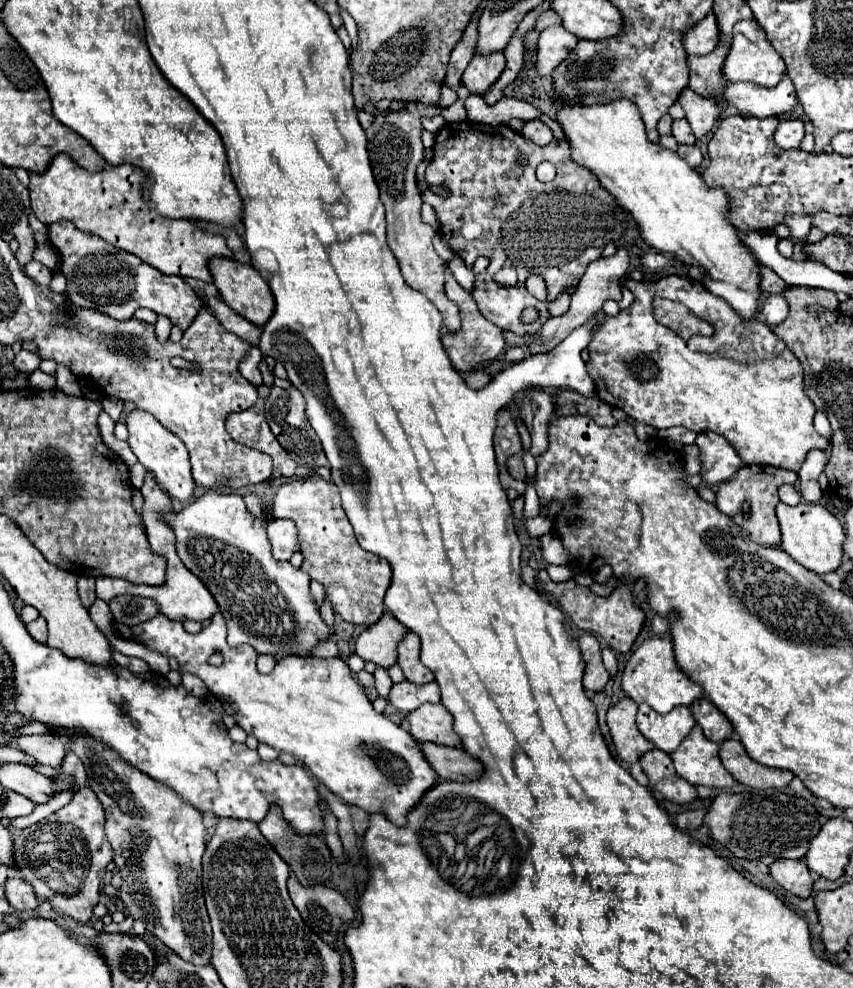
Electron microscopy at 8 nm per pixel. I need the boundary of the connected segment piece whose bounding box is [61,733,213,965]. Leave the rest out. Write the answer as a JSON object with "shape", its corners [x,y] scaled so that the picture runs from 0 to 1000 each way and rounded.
{"shape":[[[74,742],[72,746],[79,746],[83,750],[83,760],[88,760],[100,774],[104,797],[121,813],[125,827],[123,843],[135,861],[132,871],[144,888],[140,910],[151,918],[151,926],[156,930],[170,930],[172,942],[217,973],[224,973],[226,977],[247,975],[247,934],[236,900],[236,867],[240,861],[240,837],[236,823],[229,821],[226,815],[219,815],[219,811],[210,809],[203,799],[196,799],[196,795],[172,786],[168,780],[144,770],[128,754],[86,742]]]}

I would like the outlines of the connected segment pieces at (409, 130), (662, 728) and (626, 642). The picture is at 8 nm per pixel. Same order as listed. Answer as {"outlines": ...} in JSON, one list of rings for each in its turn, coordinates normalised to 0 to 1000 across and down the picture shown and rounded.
{"outlines":[[[[479,104],[475,112],[456,114],[454,118],[442,118],[437,127],[430,131],[433,141],[433,161],[440,175],[440,183],[447,193],[447,203],[454,212],[454,244],[458,254],[463,256],[470,276],[475,284],[503,301],[503,305],[519,317],[519,327],[526,337],[538,335],[538,311],[524,303],[522,299],[522,264],[510,256],[505,244],[512,234],[505,228],[494,224],[494,195],[489,191],[487,169],[496,161],[496,145],[494,145],[494,118],[517,116],[517,110],[510,106]]],[[[749,714],[747,736],[761,748],[768,750],[768,756],[787,762],[812,738],[815,728],[808,716],[791,716],[782,724],[768,722],[761,714]]],[[[632,578],[630,582],[630,588],[632,588],[632,594],[641,600],[646,600],[655,614],[672,627],[672,631],[683,637],[683,639],[691,639],[693,643],[700,643],[705,645],[719,659],[723,661],[735,661],[742,653],[742,649],[747,647],[747,643],[751,641],[754,637],[754,631],[756,631],[756,620],[744,612],[742,608],[742,600],[735,592],[723,592],[721,598],[714,602],[714,604],[702,604],[698,602],[695,598],[691,598],[688,594],[679,592],[674,586],[667,586],[667,588],[660,588],[660,590],[648,590],[641,582],[641,578]]]]}

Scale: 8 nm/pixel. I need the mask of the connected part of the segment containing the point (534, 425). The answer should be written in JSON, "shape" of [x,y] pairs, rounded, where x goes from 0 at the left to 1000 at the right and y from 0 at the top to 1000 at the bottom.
{"shape":[[[620,396],[620,402],[611,410],[611,422],[623,438],[623,454],[620,459],[625,463],[641,456],[644,444],[641,444],[641,430],[651,416],[648,404],[637,396]]]}

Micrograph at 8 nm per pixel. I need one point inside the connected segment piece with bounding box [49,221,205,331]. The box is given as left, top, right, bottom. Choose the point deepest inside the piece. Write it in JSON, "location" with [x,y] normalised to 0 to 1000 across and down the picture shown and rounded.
{"location":[116,279]}

